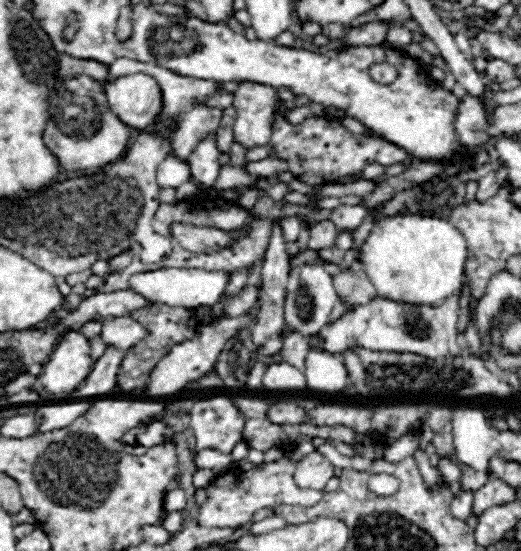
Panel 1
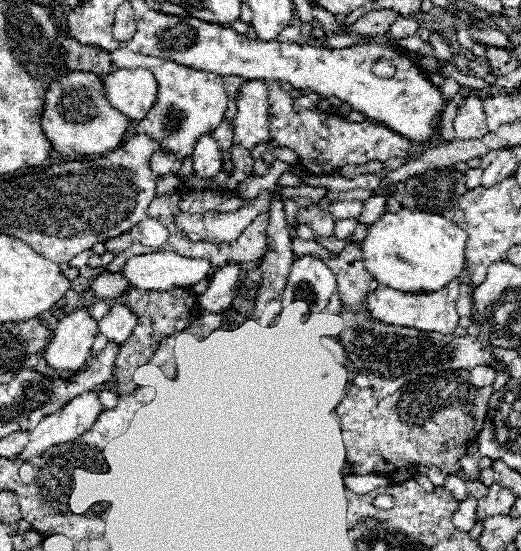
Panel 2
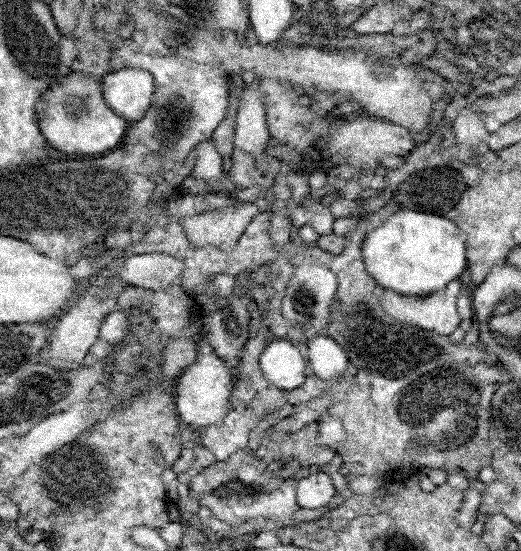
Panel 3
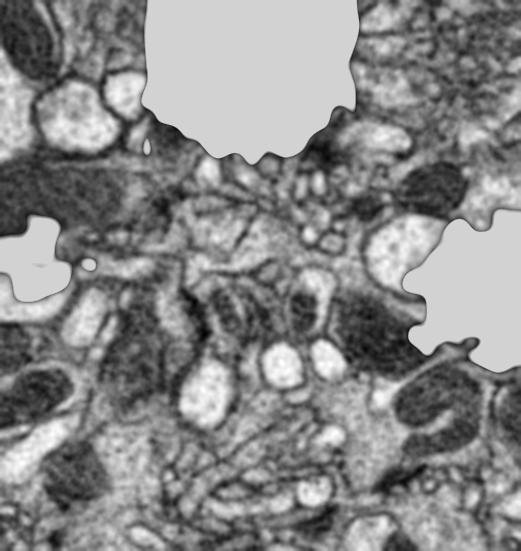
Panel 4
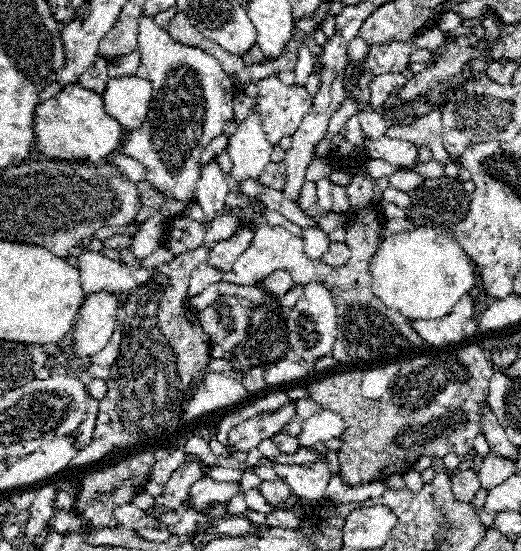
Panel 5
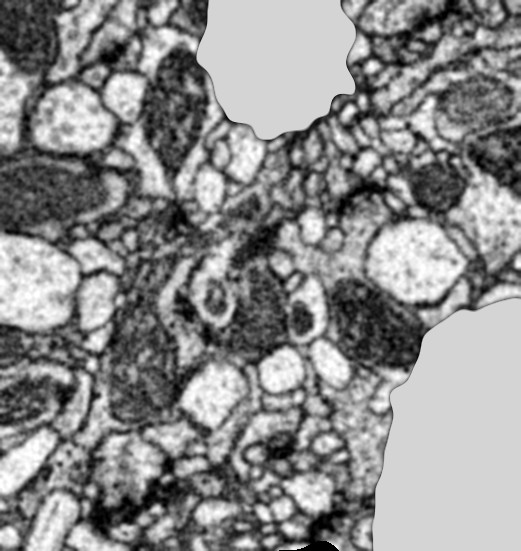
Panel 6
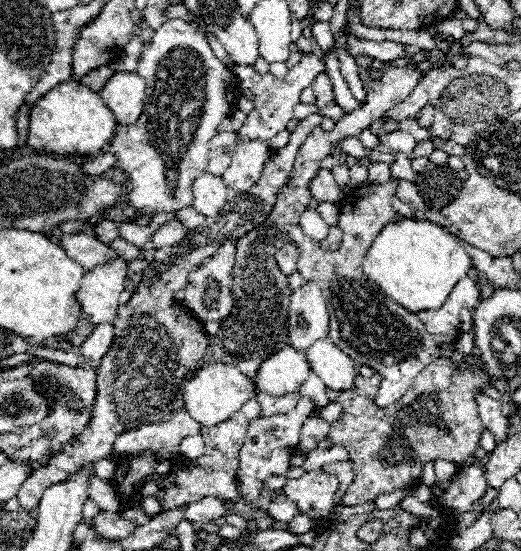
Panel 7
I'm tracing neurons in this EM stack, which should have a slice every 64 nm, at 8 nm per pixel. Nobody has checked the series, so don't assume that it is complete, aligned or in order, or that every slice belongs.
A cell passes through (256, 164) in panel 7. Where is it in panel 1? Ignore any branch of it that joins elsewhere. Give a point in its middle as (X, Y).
(254, 104)

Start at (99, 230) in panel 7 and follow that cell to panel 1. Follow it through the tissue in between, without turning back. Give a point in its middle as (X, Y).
(120, 261)

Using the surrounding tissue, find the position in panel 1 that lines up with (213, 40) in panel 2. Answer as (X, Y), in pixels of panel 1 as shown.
(213, 44)

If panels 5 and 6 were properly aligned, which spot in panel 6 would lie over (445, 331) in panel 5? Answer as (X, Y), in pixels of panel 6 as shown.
(438, 313)

